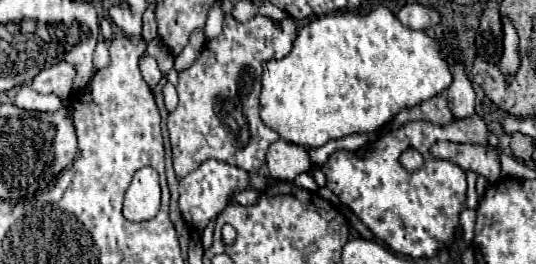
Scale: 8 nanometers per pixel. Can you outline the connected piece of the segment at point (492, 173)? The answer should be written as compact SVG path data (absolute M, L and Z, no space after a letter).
M434 145L432 153L436 157L448 157L450 161L456 161L462 169L472 169L478 175L484 175L490 183L496 183L500 179L500 161L498 153L500 149L490 147L478 147L478 145Z

